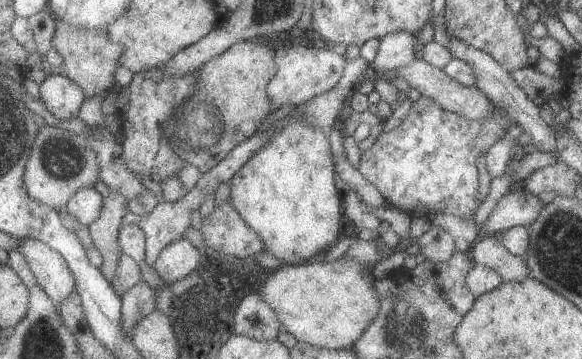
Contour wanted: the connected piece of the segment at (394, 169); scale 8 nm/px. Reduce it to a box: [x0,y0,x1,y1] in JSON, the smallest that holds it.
[359,96,514,218]

